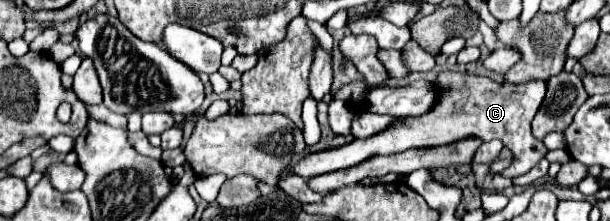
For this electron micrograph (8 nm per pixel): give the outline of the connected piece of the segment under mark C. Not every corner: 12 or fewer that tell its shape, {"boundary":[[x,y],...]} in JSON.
{"boundary":[[441,71],[435,109],[305,155],[305,179],[375,155],[479,137],[513,153],[503,177],[547,149],[531,122],[545,81]]}

